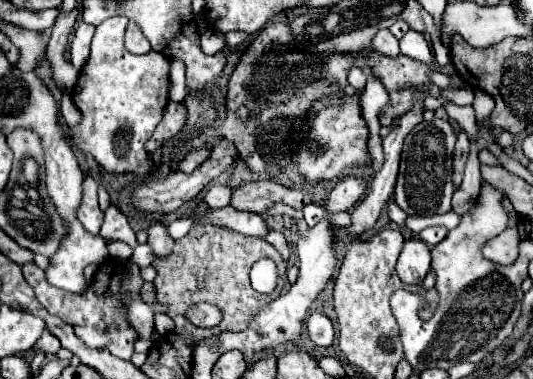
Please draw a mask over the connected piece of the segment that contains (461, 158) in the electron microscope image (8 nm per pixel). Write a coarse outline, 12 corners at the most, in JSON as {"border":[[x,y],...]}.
{"border":[[458,132],[454,150],[454,188],[460,186],[468,156],[468,136]]}

